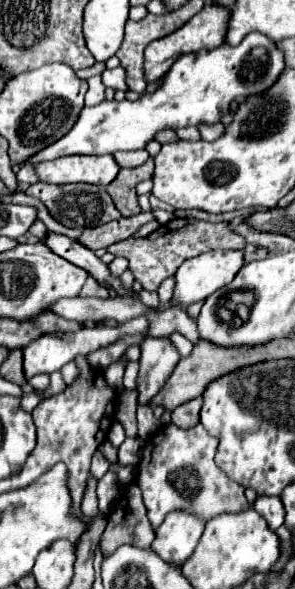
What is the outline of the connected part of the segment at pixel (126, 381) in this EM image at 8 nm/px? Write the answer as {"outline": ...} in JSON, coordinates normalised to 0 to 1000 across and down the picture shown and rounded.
{"outline":[[[454,613],[431,618],[420,630],[417,652],[424,662],[461,662],[471,615]]]}

